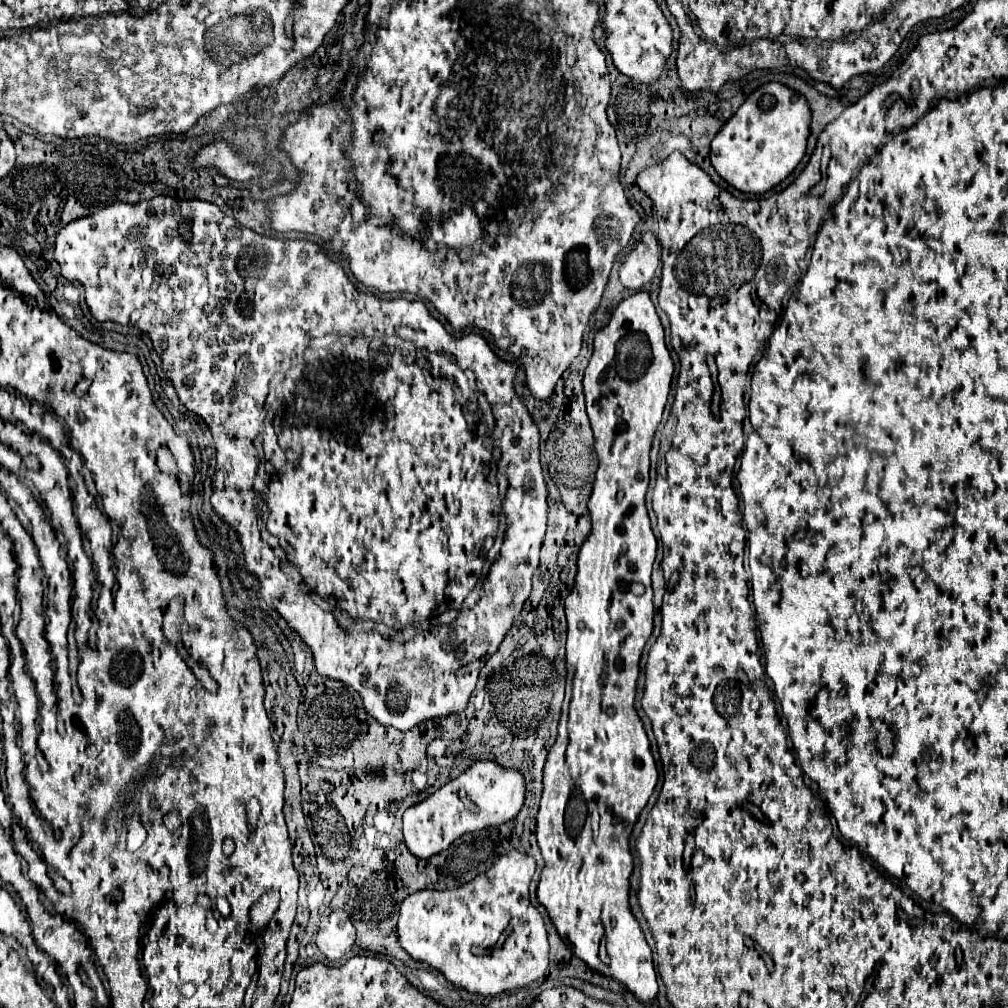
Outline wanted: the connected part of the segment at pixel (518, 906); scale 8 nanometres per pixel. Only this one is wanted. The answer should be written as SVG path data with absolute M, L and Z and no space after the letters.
M511 848L509 852L501 854L487 872L463 884L463 888L443 892L419 890L415 894L409 894L401 902L395 926L401 948L413 960L433 966L457 988L463 988L473 994L497 996L501 992L523 988L529 982L535 982L547 972L549 942L545 922L529 902L529 882L533 872L535 872L535 858L529 856L527 852Z

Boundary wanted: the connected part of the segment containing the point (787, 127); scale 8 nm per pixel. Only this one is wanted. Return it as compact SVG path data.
M769 82L757 88L723 124L711 142L709 160L717 174L733 188L749 194L765 194L801 162L807 148L809 122L811 112L805 96L795 94L783 84Z

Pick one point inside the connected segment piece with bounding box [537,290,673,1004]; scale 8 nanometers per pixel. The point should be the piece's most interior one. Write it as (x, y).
(602, 752)

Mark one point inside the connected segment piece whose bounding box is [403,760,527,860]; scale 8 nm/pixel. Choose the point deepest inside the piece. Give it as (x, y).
(487, 794)

